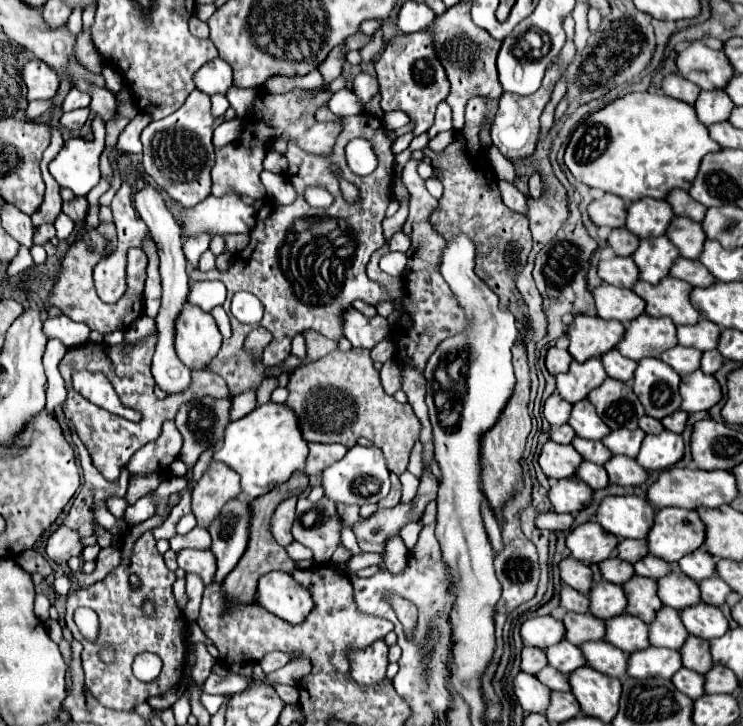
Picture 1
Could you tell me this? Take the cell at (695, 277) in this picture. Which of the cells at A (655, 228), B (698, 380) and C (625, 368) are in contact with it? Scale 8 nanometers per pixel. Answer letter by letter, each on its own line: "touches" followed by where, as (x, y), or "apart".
A: apart
B: apart
C: apart

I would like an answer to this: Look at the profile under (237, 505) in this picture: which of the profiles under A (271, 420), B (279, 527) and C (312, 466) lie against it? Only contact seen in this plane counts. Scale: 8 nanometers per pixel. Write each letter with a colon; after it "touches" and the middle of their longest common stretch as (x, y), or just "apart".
A: touches (246, 497)
B: apart
C: apart

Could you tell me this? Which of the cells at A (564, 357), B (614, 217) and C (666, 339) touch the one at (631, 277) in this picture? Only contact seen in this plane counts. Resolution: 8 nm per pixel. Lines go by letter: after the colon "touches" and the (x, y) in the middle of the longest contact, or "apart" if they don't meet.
A: apart
B: apart
C: apart

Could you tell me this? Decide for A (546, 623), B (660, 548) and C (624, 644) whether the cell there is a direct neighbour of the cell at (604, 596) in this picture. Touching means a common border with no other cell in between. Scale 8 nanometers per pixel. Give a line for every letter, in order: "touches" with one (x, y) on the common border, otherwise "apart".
A: apart
B: apart
C: touches (615, 616)

